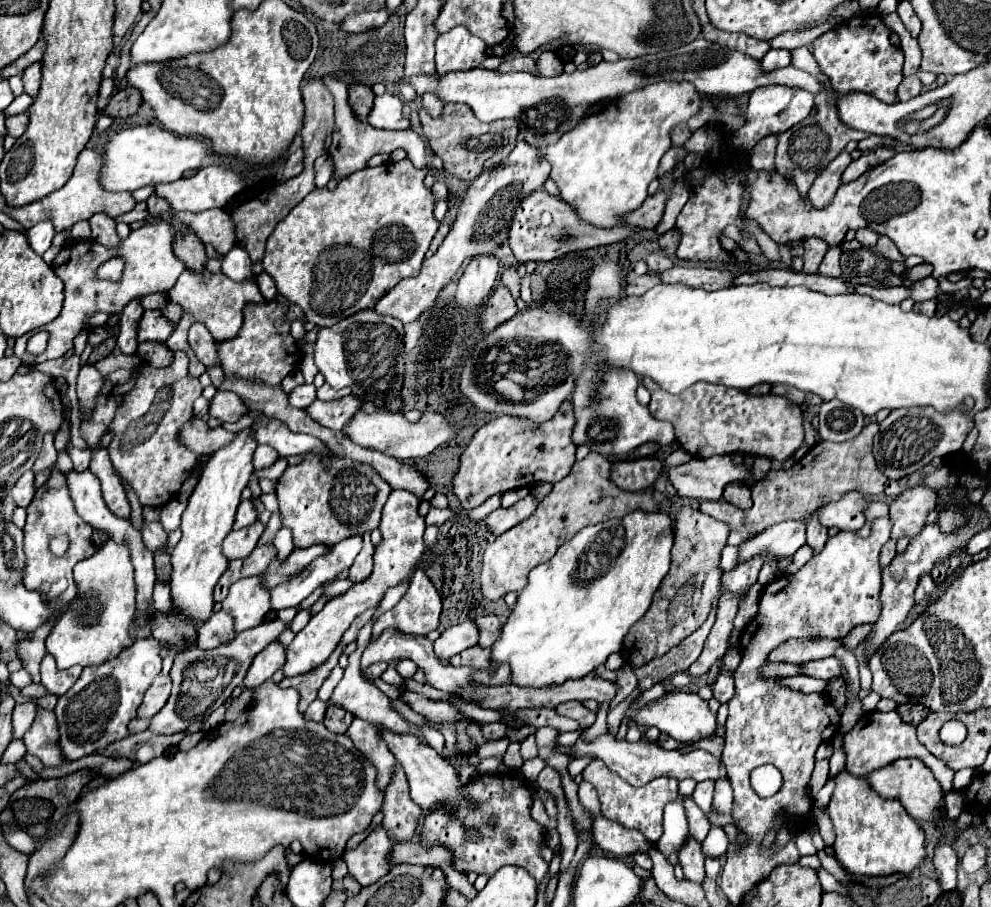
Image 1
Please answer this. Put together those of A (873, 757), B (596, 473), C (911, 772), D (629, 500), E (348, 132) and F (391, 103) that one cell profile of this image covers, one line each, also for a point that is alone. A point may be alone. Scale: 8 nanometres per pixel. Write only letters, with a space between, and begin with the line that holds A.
A
B D
C
E
F

